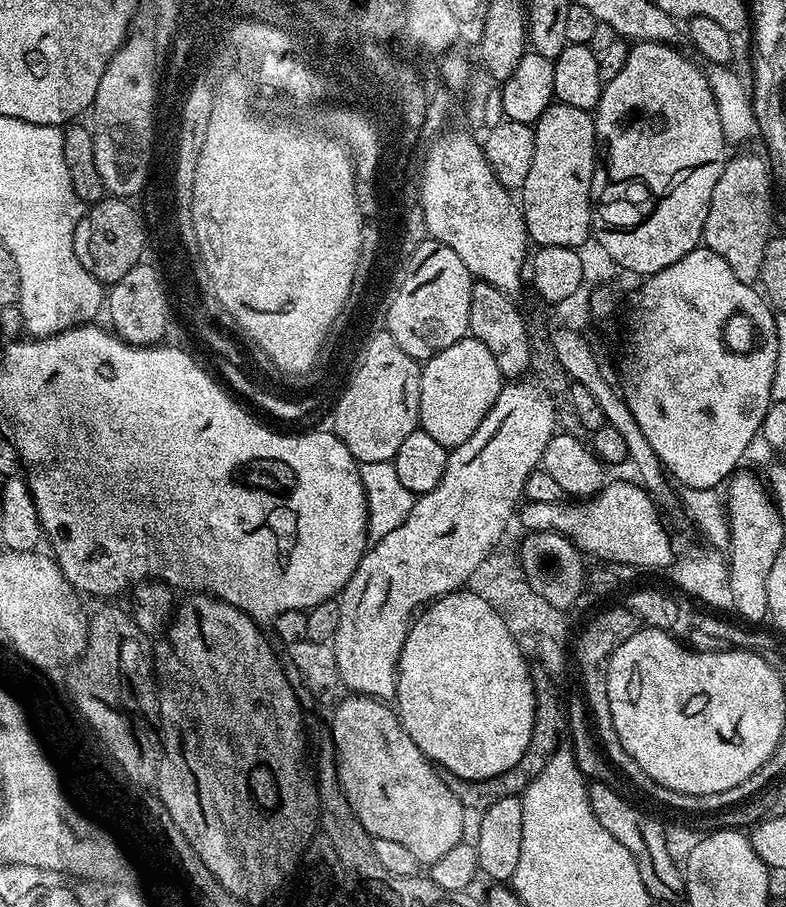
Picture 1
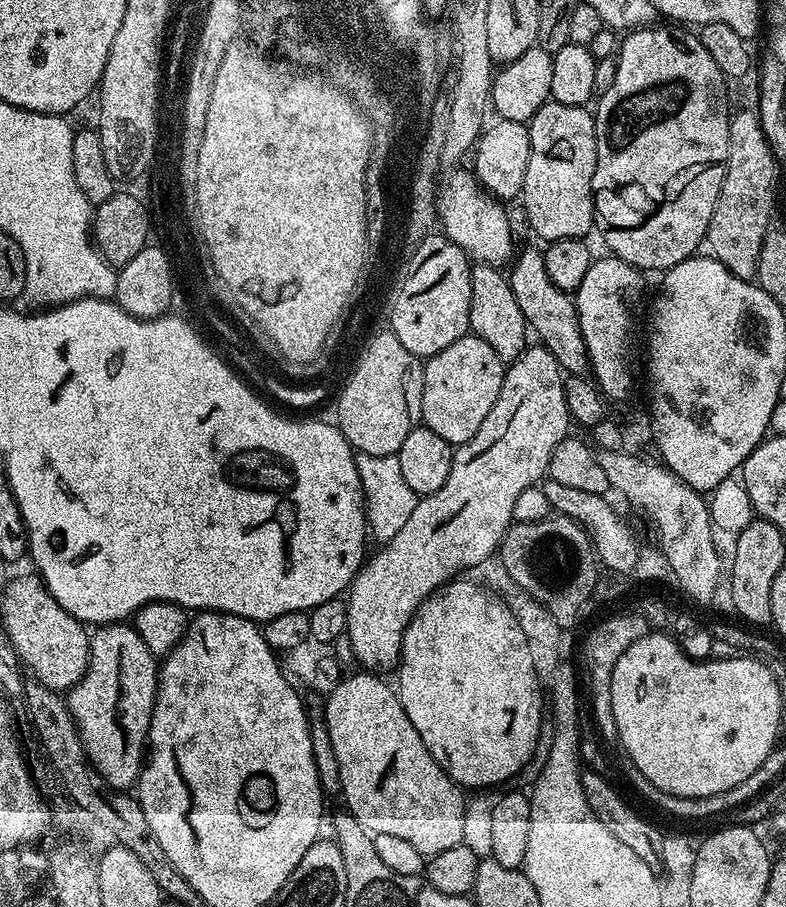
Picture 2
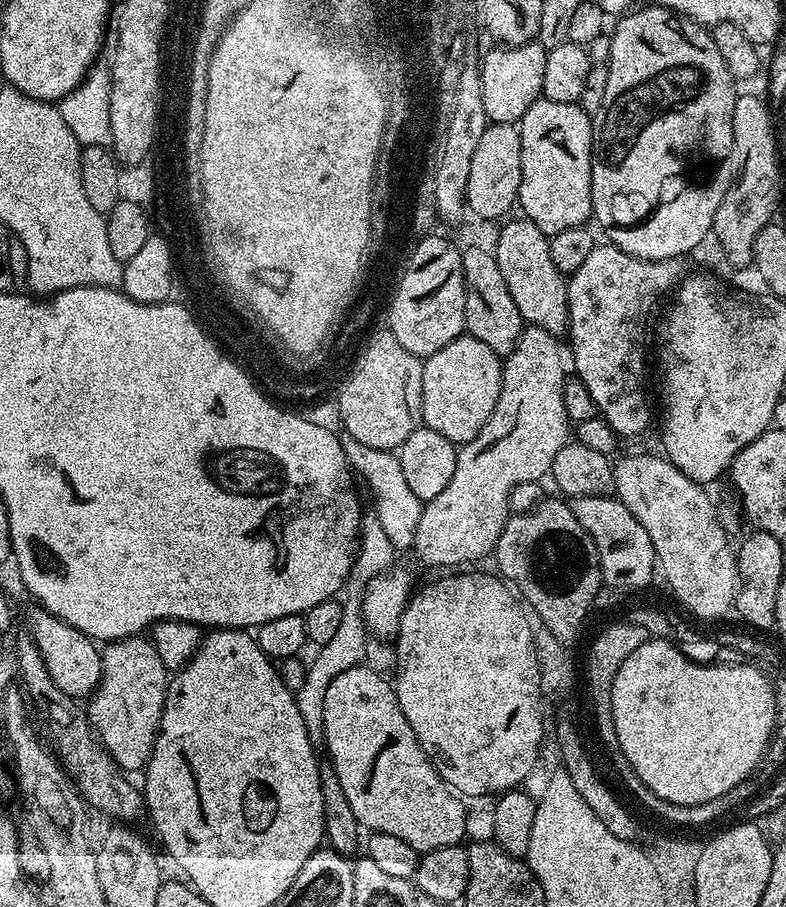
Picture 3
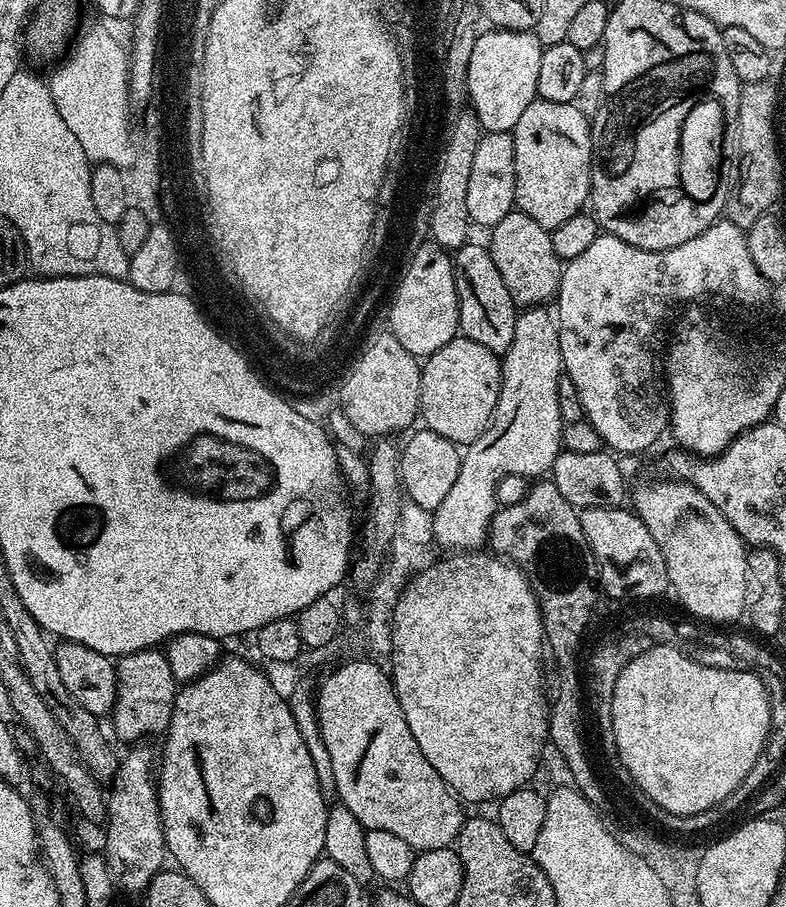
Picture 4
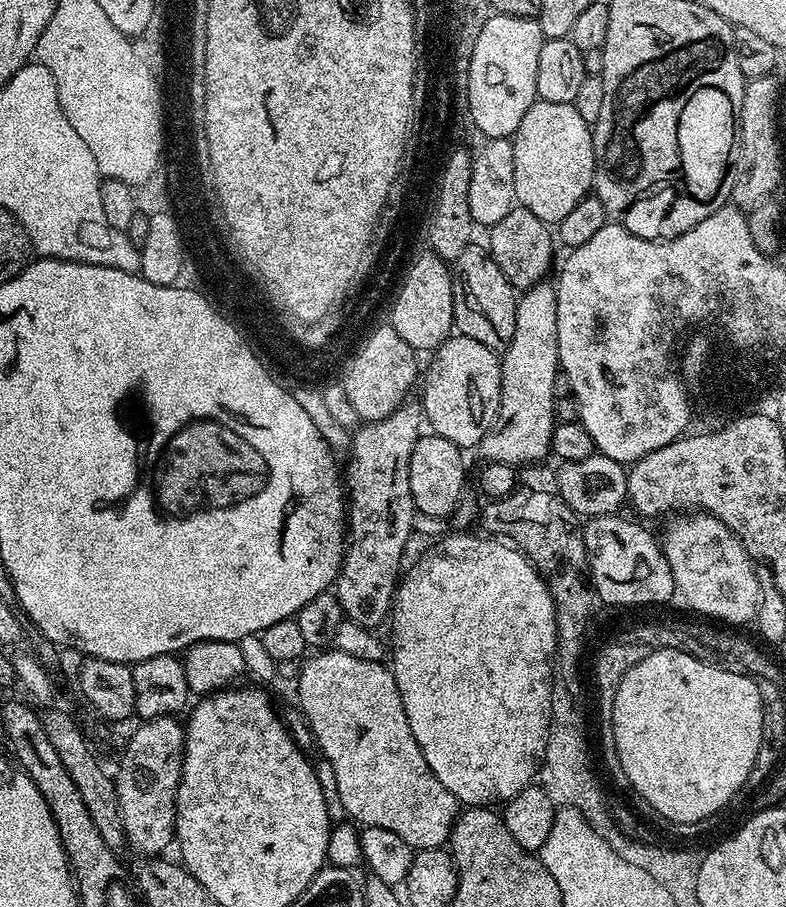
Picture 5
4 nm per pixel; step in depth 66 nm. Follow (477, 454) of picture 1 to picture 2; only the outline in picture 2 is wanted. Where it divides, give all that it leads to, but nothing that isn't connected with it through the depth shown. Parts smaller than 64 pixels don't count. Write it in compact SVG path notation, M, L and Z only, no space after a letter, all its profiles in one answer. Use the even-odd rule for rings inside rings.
M525 347L524 353L507 365L494 410L486 414L486 422L478 426L478 434L453 451L446 482L442 482L434 494L417 499L414 514L410 514L406 526L402 526L402 530L398 530L398 534L381 547L384 549L373 560L371 557L352 579L346 592L346 637L355 663L360 663L365 669L395 669L400 663L400 647L406 626L423 600L449 580L459 577L463 568L476 568L497 555L501 540L514 523L512 511L518 494L545 479L553 450L569 435L570 417L564 401L565 373L548 348L535 347Z

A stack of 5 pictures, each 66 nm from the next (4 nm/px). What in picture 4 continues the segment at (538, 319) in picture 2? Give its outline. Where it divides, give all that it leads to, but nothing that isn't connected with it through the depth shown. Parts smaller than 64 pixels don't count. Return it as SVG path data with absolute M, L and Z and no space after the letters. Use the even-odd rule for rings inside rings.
M514 210L491 228L489 236L492 237L486 240L488 253L494 258L494 266L498 266L498 274L502 274L502 282L506 282L506 290L510 290L510 298L517 306L534 308L555 301L560 290L562 261L554 250L549 229L538 226L530 214Z

